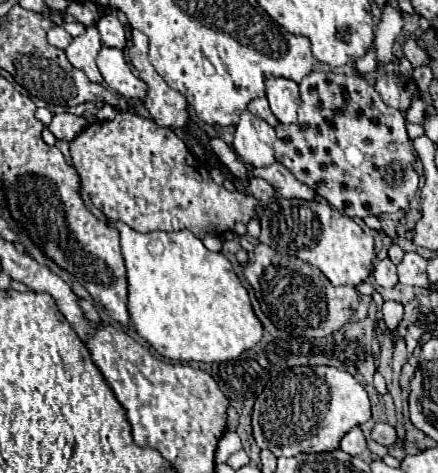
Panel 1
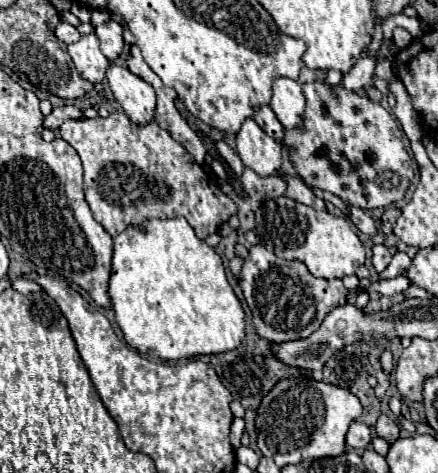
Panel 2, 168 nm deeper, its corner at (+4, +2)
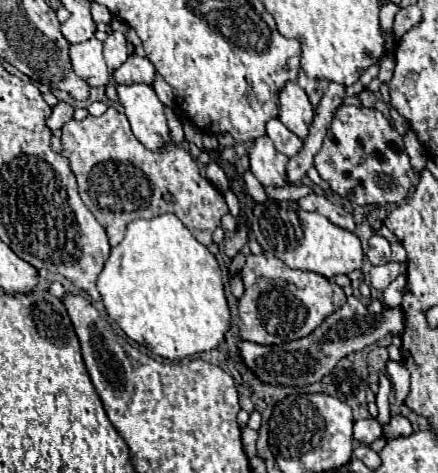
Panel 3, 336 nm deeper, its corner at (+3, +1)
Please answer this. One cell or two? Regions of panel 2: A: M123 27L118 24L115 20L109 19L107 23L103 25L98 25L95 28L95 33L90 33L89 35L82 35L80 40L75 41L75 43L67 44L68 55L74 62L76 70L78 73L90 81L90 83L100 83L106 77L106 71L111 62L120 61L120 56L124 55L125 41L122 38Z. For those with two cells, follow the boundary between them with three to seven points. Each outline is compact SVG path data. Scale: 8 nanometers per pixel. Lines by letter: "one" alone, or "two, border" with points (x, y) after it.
A: two, border (95, 33), (101, 52), (110, 62)

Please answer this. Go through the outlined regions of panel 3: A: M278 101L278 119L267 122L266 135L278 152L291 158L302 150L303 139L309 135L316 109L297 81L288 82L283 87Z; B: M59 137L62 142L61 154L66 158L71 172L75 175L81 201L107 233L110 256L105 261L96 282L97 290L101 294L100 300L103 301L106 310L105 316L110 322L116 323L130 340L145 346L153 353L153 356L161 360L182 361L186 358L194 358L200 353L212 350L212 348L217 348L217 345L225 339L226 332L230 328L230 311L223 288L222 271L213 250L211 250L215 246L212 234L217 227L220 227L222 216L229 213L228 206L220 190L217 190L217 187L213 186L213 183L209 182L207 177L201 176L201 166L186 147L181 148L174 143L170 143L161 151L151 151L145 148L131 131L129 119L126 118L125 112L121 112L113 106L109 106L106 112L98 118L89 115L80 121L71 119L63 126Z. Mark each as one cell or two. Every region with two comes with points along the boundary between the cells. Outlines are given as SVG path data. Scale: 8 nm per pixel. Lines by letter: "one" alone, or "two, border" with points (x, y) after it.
A: two, border (278, 118), (288, 129), (302, 139)
B: two, border (110, 247), (124, 236), (125, 227), (131, 221), (171, 212), (201, 243), (210, 248)

